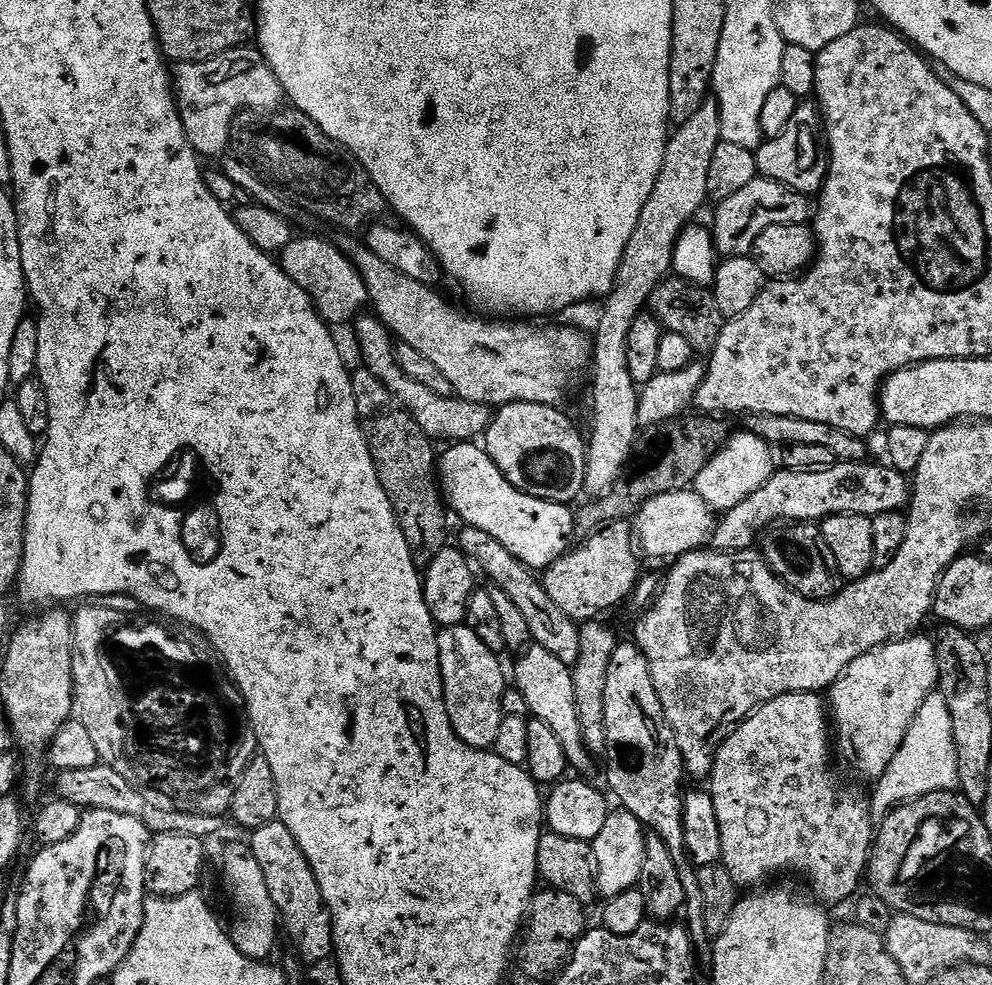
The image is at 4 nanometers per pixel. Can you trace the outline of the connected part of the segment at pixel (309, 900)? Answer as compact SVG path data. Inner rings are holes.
M277 818L255 829L251 836L254 858L258 858L258 866L262 866L262 875L266 877L270 898L274 898L283 935L284 932L288 935L289 942L306 963L320 964L327 956L329 959L334 952L332 915L322 898L318 878L314 878L314 870L310 870L310 862L306 862L306 854L302 854L298 842L294 842L294 834L290 834L290 830L286 830L284 823Z

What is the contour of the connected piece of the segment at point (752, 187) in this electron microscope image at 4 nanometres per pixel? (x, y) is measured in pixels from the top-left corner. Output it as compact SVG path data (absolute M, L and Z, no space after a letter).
M763 178L749 182L743 190L738 190L738 194L719 201L715 208L716 217L710 223L710 231L714 248L724 258L751 256L758 234L762 234L762 230L769 226L808 224L814 216L814 204L809 197L782 186L782 182Z

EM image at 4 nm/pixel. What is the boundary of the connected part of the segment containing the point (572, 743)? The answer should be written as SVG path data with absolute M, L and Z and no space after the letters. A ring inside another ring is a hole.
M533 643L531 646L523 649L520 661L516 664L516 680L514 680L514 687L516 687L522 694L522 698L526 698L526 706L529 713L535 719L541 720L554 732L559 741L562 742L562 749L565 750L565 756L568 759L569 769L575 770L577 773L588 774L592 768L592 760L594 760L593 753L589 752L586 745L584 745L584 735L582 734L582 722L578 722L578 710L576 709L576 699L574 698L574 678L572 677L572 668L556 658L554 654L550 654L549 650L543 649L542 646Z

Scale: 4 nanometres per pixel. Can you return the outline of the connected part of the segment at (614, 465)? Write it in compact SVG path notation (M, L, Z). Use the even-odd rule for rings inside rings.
M705 99L702 107L694 113L694 118L690 118L685 124L679 125L668 137L668 149L666 150L666 158L662 162L662 170L658 174L658 182L654 182L654 190L650 190L650 198L646 202L646 206L642 206L642 218L638 218L638 226L634 230L633 236L630 237L630 242L626 246L626 254L622 254L622 262L618 266L618 274L616 281L612 287L612 293L603 301L604 309L600 312L600 321L596 324L596 332L594 331L594 343L592 345L592 366L590 372L590 380L592 376L592 437L589 435L586 440L588 449L588 465L586 466L586 478L584 479L583 495L588 498L605 496L613 486L621 480L625 475L626 469L629 467L628 459L632 456L632 447L636 444L636 432L640 428L638 422L638 385L634 382L634 378L630 378L630 370L626 362L626 350L628 349L628 338L630 336L630 326L634 326L634 318L638 318L641 312L645 311L648 305L648 299L652 296L654 290L663 280L669 279L672 269L672 255L675 252L676 240L683 234L685 228L691 225L697 218L696 211L708 200L708 191L706 190L706 181L710 174L710 158L714 158L714 150L720 145L720 107L716 105L715 99Z

